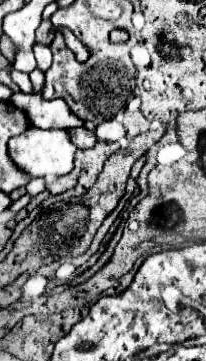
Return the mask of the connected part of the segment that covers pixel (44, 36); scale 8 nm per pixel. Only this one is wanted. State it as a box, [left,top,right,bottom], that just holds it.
[35,19,55,46]

